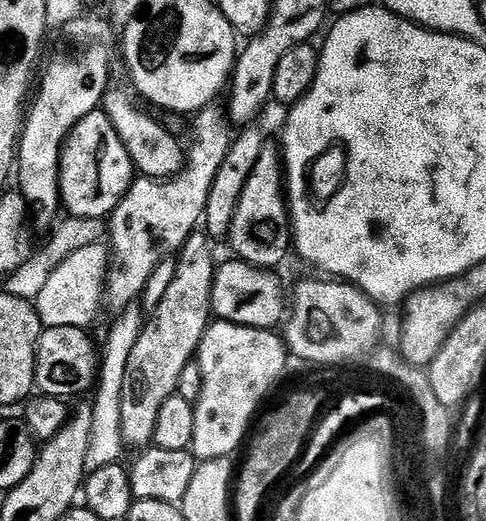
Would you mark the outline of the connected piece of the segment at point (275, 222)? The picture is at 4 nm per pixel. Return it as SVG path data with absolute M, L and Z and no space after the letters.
M268 153L261 154L260 160L254 165L244 188L240 193L240 198L236 202L236 207L232 210L232 223L228 226L226 243L232 246L231 254L242 263L249 263L252 267L261 269L276 269L276 266L284 259L284 251L280 246L284 243L284 215L286 219L286 201L282 196L282 183L276 178L280 175L278 163L274 156Z

